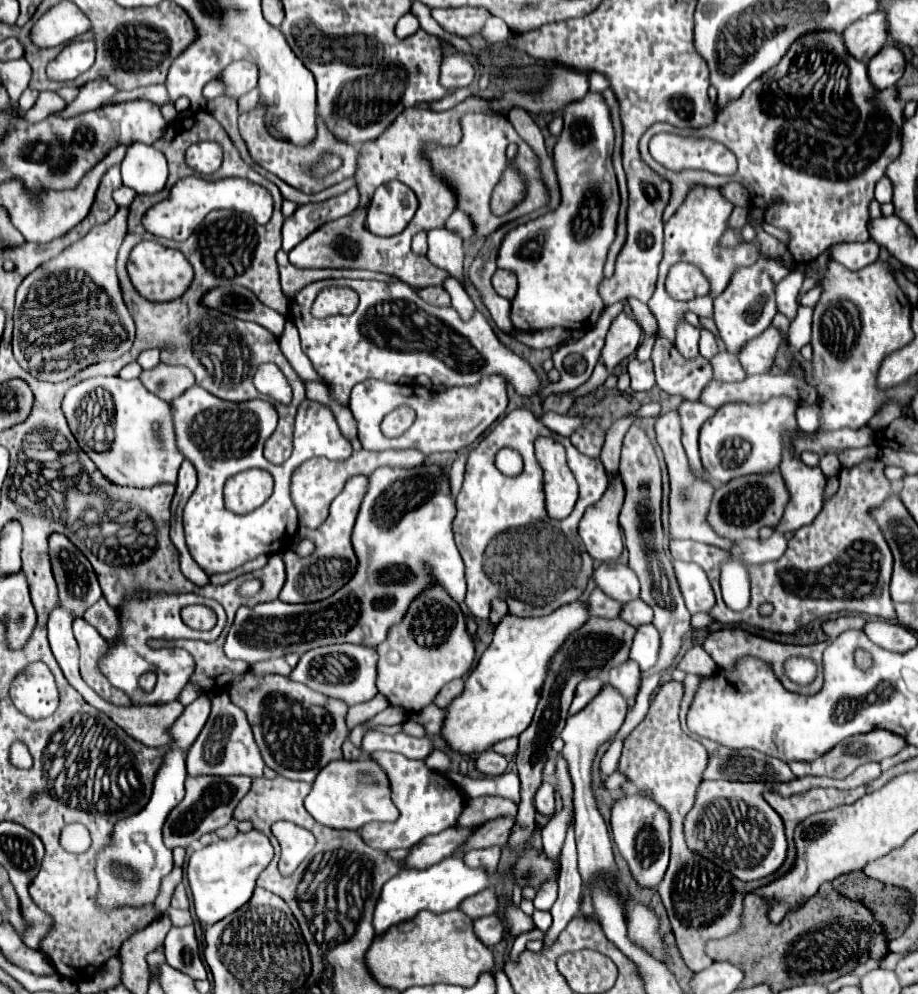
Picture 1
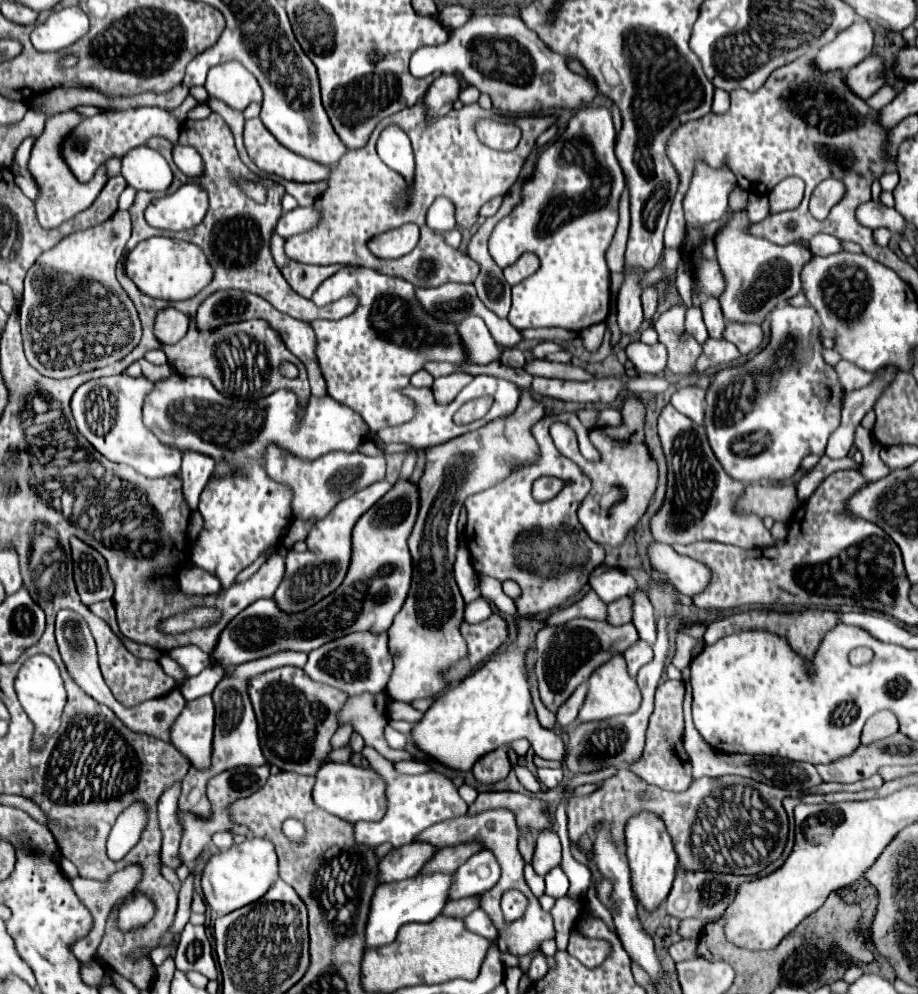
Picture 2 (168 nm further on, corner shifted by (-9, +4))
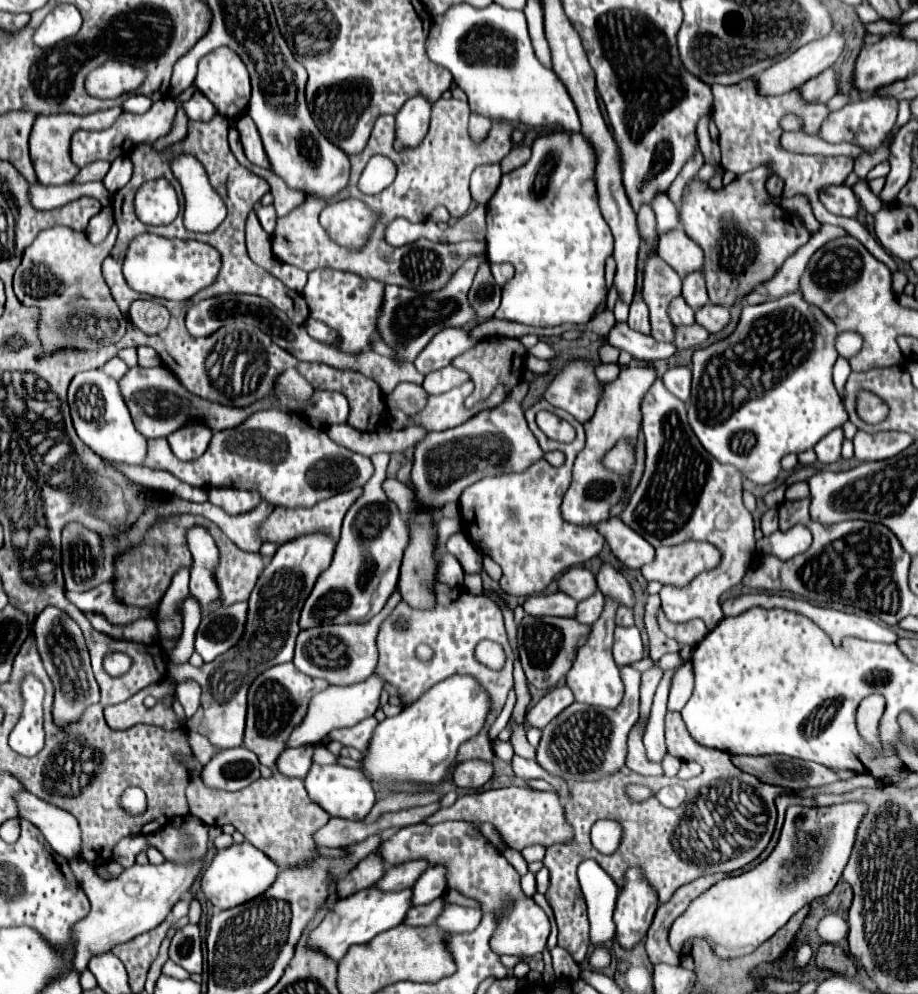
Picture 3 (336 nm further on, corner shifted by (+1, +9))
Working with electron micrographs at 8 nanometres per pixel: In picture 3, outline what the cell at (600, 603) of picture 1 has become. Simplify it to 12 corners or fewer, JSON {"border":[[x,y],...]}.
{"border":[[558,591],[524,601],[526,615],[576,617],[578,601]]}

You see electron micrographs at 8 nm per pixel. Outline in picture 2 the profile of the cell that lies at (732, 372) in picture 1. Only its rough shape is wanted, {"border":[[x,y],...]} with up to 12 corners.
{"border":[[706,340],[696,370],[730,366],[740,356],[728,340]]}

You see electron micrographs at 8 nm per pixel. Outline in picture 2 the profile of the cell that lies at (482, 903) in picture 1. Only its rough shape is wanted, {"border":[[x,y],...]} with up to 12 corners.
{"border":[[478,898],[446,902],[444,916],[464,918],[478,908]]}

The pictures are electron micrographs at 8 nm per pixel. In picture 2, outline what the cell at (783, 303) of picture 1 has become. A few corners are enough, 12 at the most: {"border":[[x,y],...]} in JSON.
{"border":[[816,312],[712,374],[704,428],[734,480],[824,454],[844,390]]}

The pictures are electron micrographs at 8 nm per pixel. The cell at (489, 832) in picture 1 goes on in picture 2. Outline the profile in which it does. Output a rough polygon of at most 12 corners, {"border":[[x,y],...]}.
{"border":[[458,844],[434,852],[434,860],[420,872],[454,874],[478,844]]}

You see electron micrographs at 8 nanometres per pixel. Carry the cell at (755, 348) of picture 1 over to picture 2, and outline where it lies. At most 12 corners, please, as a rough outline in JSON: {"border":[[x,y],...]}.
{"border":[[726,322],[724,340],[742,354],[760,350],[758,324]]}

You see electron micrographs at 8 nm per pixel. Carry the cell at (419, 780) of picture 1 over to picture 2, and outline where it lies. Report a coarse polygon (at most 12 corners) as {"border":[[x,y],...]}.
{"border":[[360,754],[384,778],[388,810],[354,824],[358,844],[394,848],[468,804],[438,772],[404,776],[388,758]]}

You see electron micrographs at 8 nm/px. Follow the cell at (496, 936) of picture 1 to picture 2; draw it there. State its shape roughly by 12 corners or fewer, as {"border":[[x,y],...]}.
{"border":[[484,910],[464,918],[470,932],[494,940],[498,930]]}

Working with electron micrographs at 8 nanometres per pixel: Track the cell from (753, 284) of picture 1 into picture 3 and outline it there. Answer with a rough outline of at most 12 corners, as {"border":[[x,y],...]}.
{"border":[[758,167],[692,181],[680,219],[714,305],[770,281],[810,239]]}

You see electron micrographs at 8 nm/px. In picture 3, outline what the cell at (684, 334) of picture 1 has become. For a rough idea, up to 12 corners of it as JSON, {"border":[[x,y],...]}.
{"border":[[682,297],[672,301],[668,315],[676,325],[692,325],[694,311]]}

